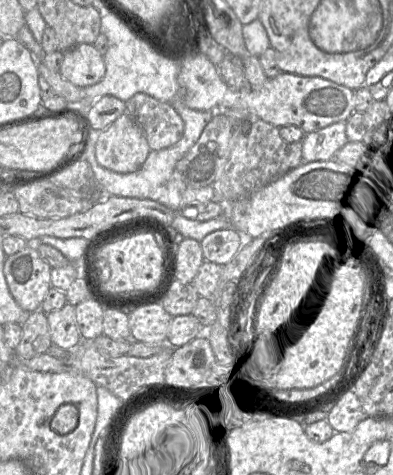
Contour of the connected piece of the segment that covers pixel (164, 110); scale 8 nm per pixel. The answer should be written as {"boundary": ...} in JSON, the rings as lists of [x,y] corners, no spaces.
{"boundary":[[[137,93],[125,104],[125,113],[141,127],[150,150],[169,148],[182,138],[184,122],[170,103]]]}

